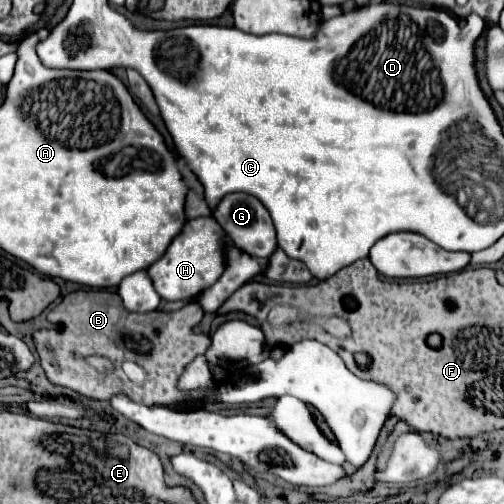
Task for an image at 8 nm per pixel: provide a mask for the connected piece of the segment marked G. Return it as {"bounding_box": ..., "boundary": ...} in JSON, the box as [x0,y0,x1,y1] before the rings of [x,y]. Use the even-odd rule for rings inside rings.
{"bounding_box":[213,194,277,258],"boundary":[[[229,194],[221,200],[221,204],[213,212],[213,216],[219,222],[219,226],[227,232],[227,236],[235,242],[235,246],[241,248],[243,252],[247,252],[249,256],[271,258],[271,254],[277,250],[277,240],[275,240],[275,230],[273,230],[271,216],[255,196]]]}

